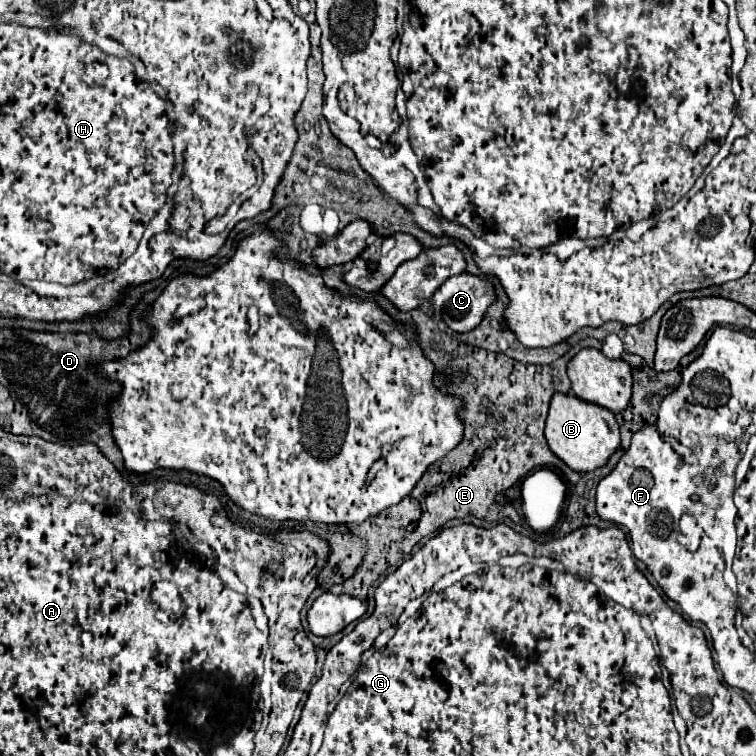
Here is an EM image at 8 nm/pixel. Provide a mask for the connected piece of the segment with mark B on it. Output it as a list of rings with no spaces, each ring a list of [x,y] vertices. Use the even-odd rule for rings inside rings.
[[[554,394],[544,430],[548,448],[574,472],[592,472],[602,468],[620,448],[620,428],[614,414],[602,406],[578,400],[576,396]]]

